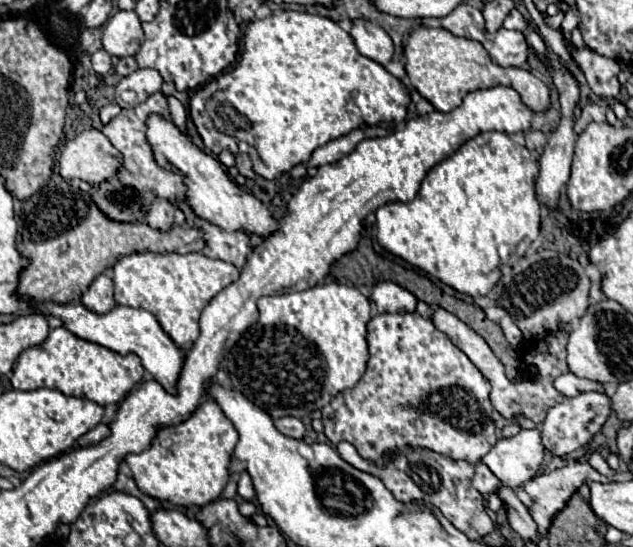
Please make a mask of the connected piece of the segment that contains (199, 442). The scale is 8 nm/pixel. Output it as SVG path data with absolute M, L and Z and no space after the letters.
M206 397L188 421L176 427L162 427L152 447L138 455L128 455L126 465L132 469L134 481L142 493L178 507L202 507L216 501L226 487L230 477L228 465L236 443L236 427L226 419L218 403Z

